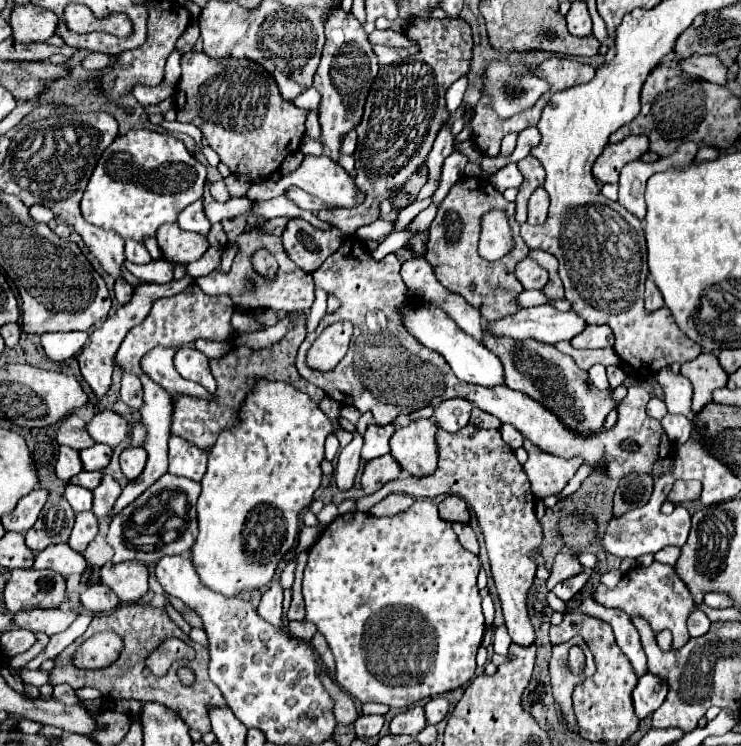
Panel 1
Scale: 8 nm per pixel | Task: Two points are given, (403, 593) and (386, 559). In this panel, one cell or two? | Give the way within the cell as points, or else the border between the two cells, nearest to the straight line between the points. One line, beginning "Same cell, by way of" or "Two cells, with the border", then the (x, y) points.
Same cell, by way of (392, 576)

